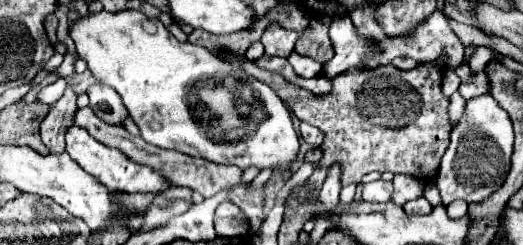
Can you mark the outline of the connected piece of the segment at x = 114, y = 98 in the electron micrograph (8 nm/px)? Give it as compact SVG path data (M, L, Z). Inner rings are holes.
M96 83L96 85L88 87L88 97L90 97L92 111L100 119L120 125L128 117L128 111L126 111L124 103L120 101L120 95L112 87Z

